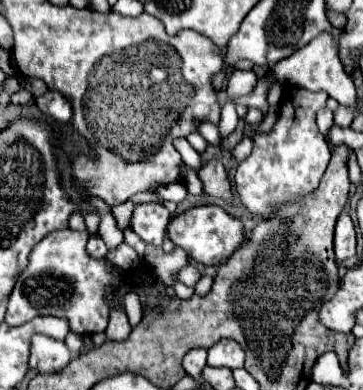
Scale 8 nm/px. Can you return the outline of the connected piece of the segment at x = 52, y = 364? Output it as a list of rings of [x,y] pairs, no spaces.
[[[35,334],[31,338],[31,358],[29,366],[41,374],[53,374],[63,370],[71,360],[71,352],[65,342],[47,338],[45,334]]]

